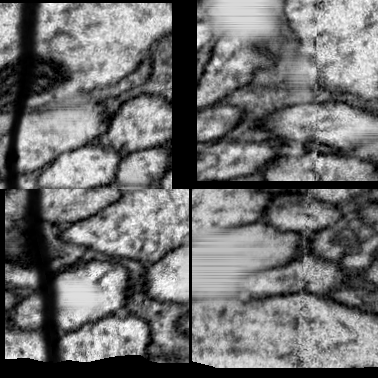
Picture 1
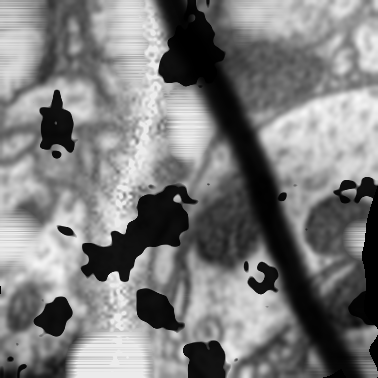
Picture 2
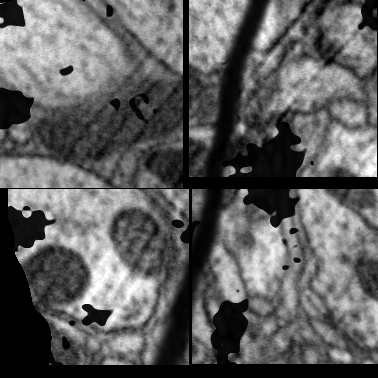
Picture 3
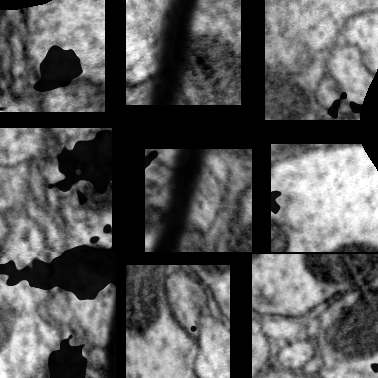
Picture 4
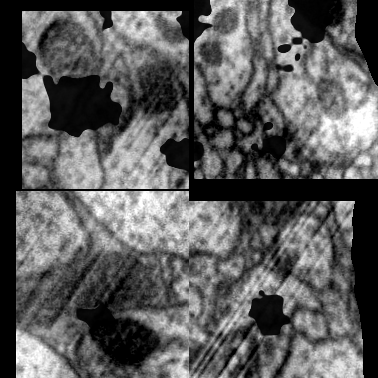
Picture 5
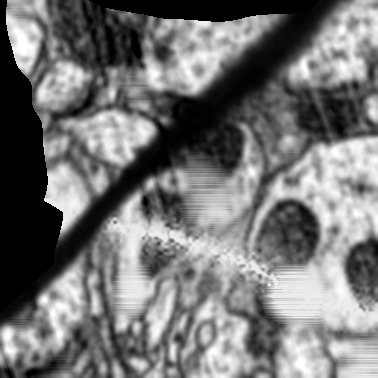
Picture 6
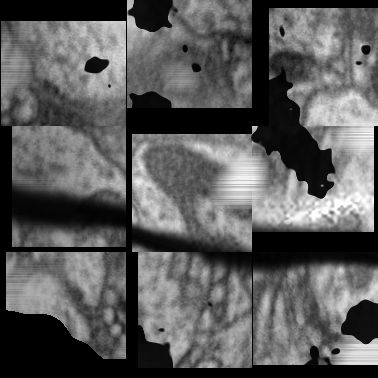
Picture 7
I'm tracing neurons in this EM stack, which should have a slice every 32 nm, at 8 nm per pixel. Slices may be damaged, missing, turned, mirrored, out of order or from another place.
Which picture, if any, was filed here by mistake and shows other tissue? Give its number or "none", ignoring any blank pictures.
1

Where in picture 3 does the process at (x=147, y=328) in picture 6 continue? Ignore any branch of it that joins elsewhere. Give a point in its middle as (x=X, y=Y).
(x=230, y=287)

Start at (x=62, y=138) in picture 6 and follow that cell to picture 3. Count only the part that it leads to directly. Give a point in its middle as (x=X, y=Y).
(x=351, y=114)

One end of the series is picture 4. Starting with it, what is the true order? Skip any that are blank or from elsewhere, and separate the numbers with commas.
4, 2, 3, 5, 7, 6

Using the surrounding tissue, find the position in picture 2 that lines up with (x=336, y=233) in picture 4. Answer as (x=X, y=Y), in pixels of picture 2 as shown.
(x=325, y=184)

